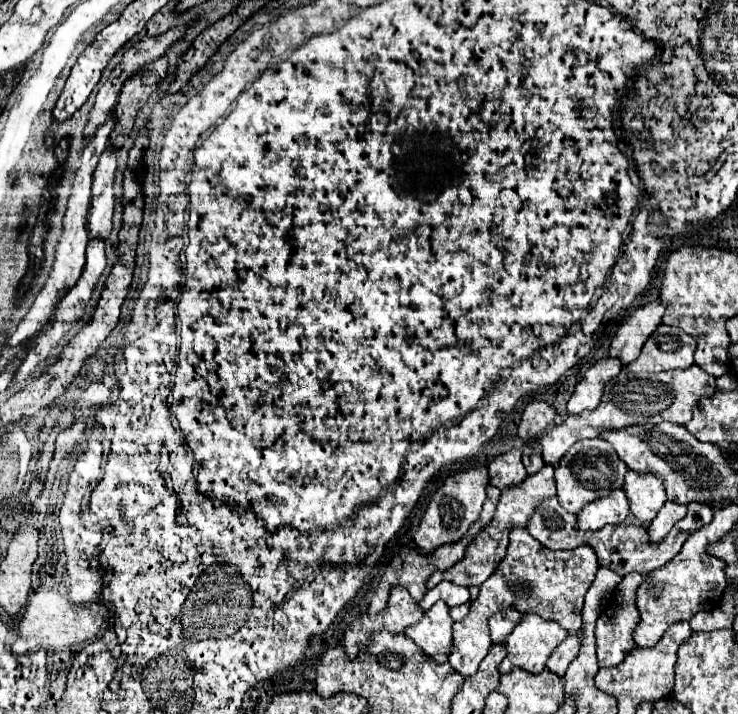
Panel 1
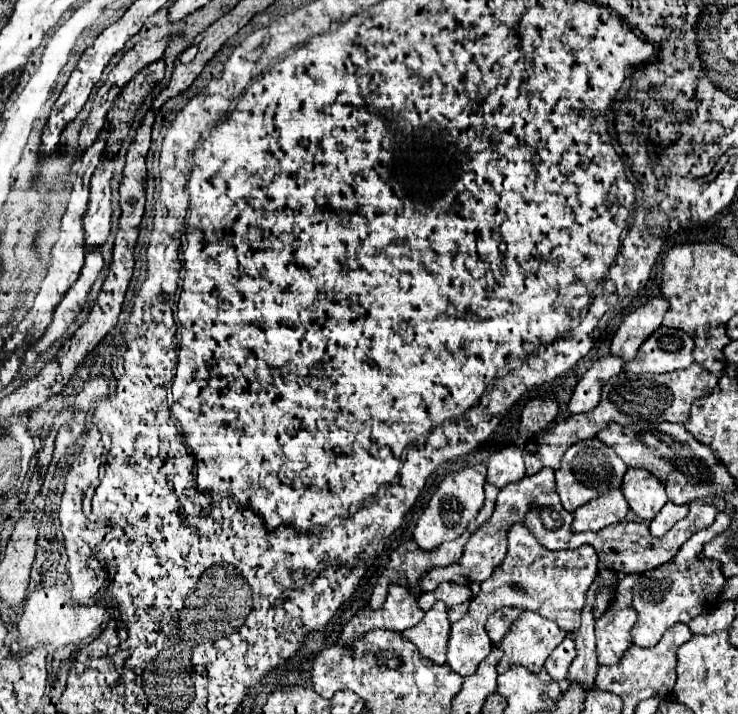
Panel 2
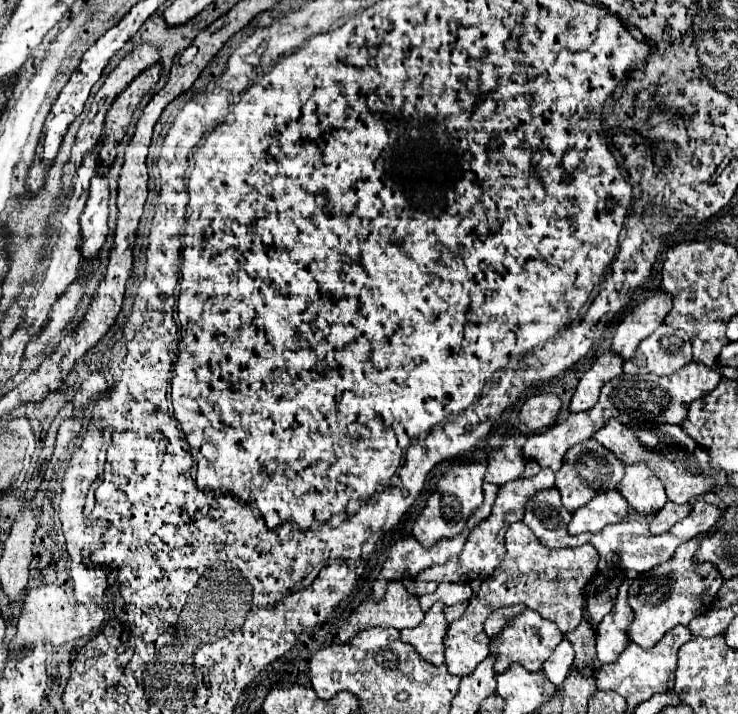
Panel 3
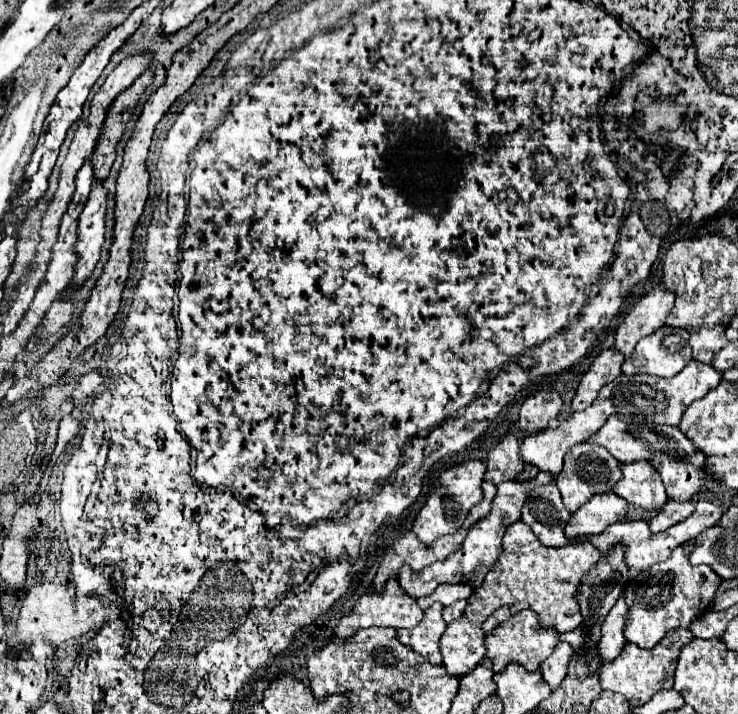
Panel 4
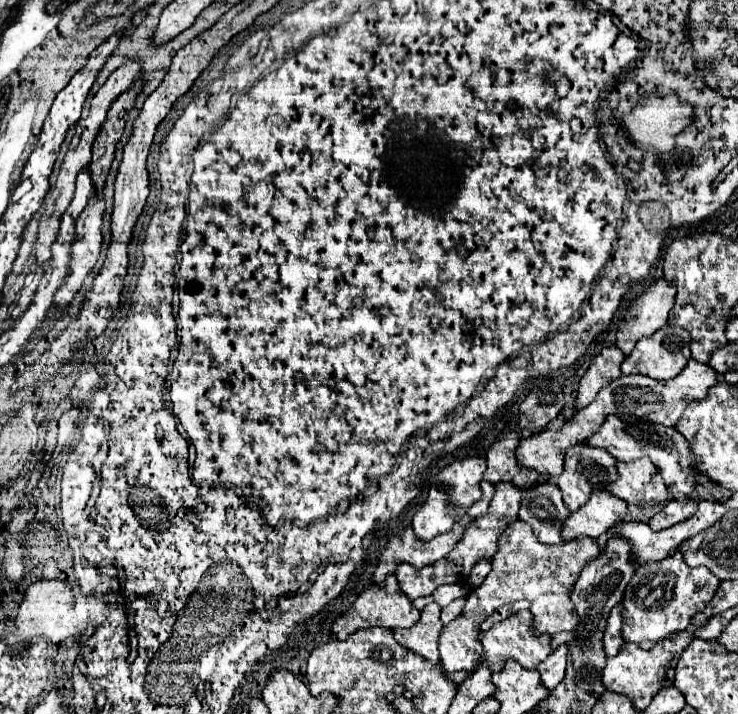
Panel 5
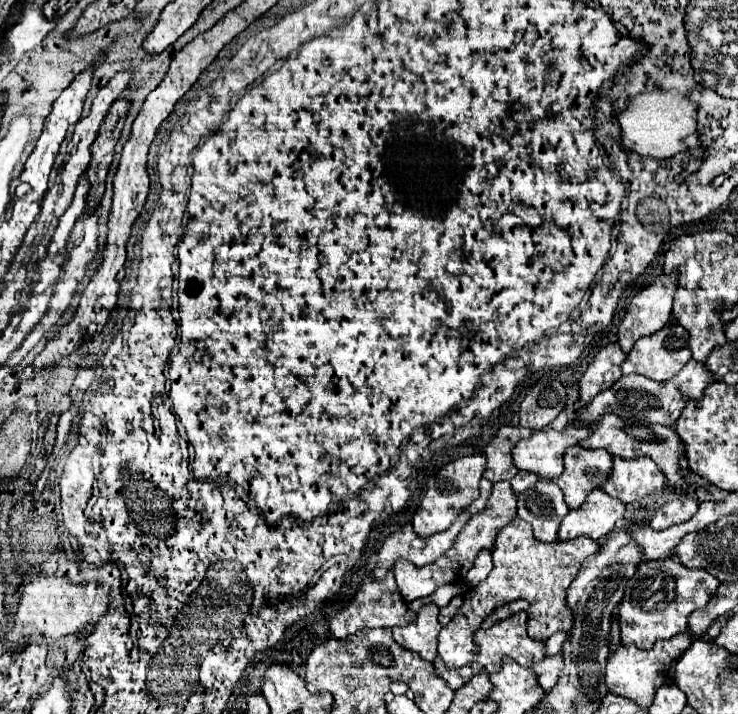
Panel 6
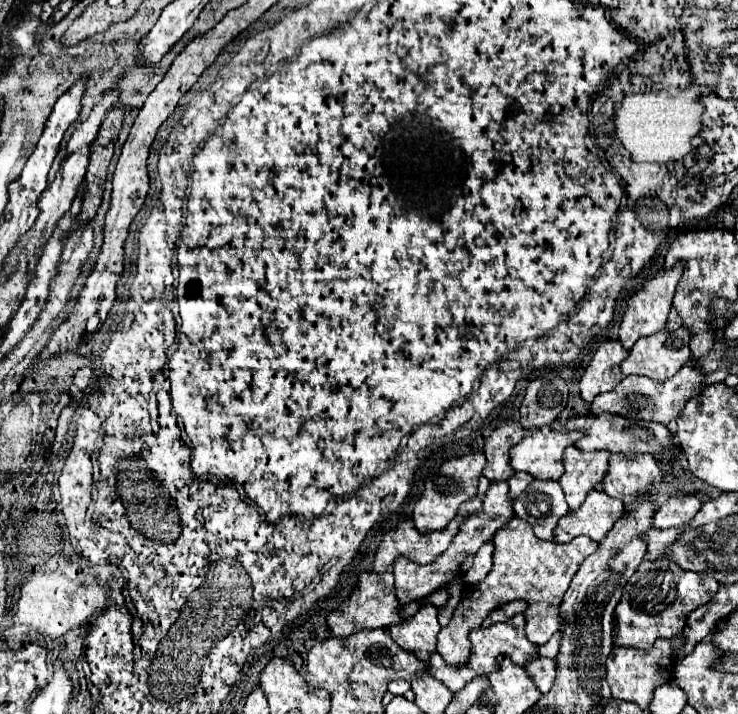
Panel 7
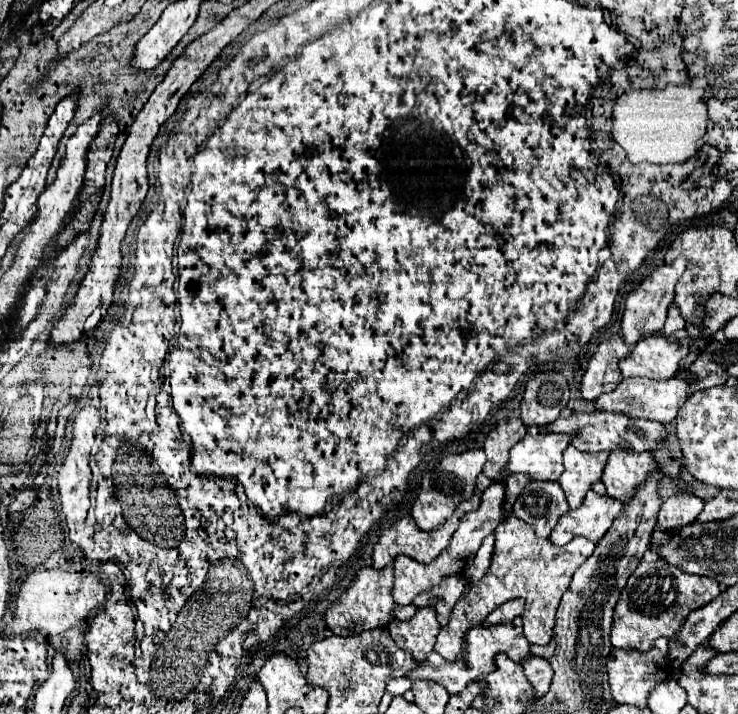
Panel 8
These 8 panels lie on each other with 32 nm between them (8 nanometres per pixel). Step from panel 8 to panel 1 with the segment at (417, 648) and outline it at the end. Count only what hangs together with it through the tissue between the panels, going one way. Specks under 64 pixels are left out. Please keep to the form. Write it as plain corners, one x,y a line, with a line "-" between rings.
438,600
428,612
424,612
424,618
418,624
404,630
404,636
414,640
428,658
442,664
448,660
452,648
452,624
450,608
446,602

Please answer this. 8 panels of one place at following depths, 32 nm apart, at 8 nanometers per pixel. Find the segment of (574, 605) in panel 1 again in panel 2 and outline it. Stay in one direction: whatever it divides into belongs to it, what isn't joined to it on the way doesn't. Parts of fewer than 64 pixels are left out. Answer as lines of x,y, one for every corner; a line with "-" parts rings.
514,524
508,530
508,552
506,558
502,560
500,568
496,568
496,572
484,580
484,584
480,584
480,592
470,600
468,612
464,614
462,620
454,622
450,628
450,638
448,638
448,652
446,652
446,662
452,668
452,672
460,674
460,676
470,676
476,672
476,666
488,656
490,648
488,648
488,634
486,634
486,618
504,608
504,606
518,606
522,610
534,610
538,612
542,618
554,620
560,628
564,628
564,632
574,632
580,626
580,614
586,602
586,592
592,584
592,580
596,578
598,572
598,556
596,550
592,546
580,546
574,550
548,550
544,548
534,536
532,532
528,532
528,528
524,524

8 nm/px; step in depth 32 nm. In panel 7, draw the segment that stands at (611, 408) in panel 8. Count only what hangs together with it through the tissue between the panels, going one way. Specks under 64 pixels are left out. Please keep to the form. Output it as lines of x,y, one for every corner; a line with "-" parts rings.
694,362
686,364
676,376
664,382
656,382
644,376
626,376
618,382
618,386
612,392
604,392
594,398
592,414
612,412
630,420
650,420
650,422
670,424
678,418
678,412
684,408
684,404
702,390
702,380
704,376
694,368

